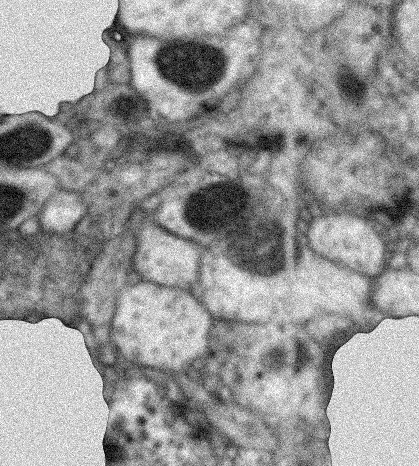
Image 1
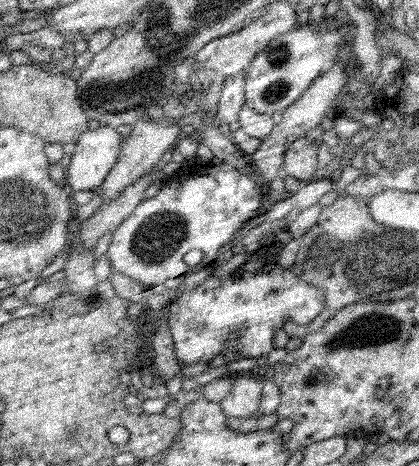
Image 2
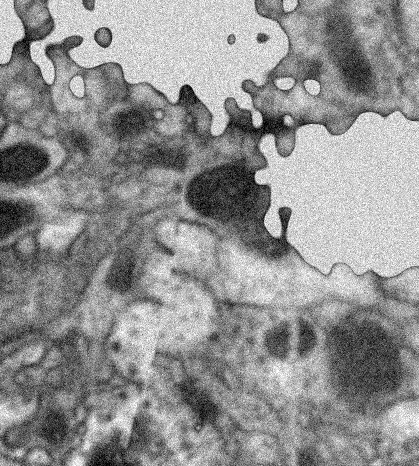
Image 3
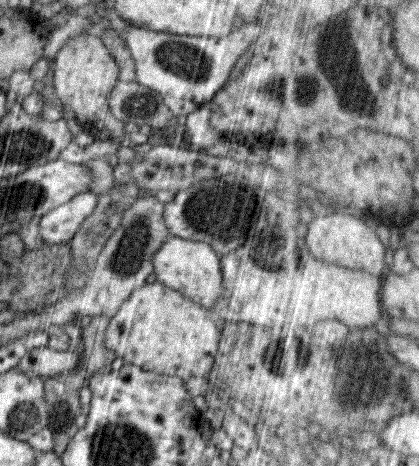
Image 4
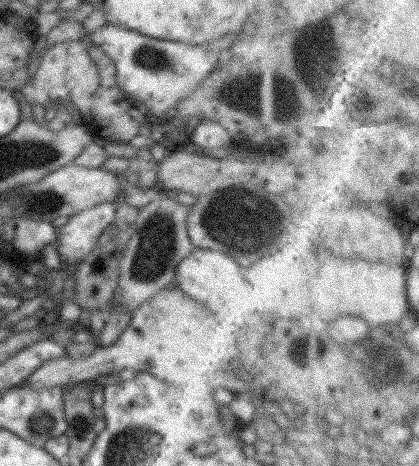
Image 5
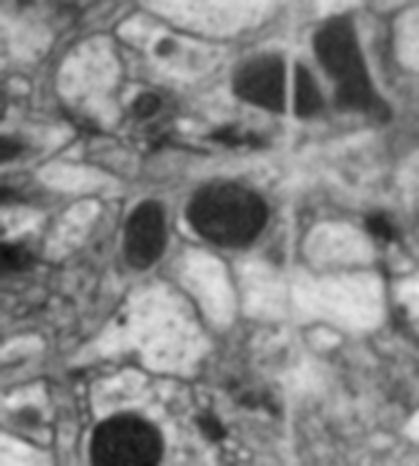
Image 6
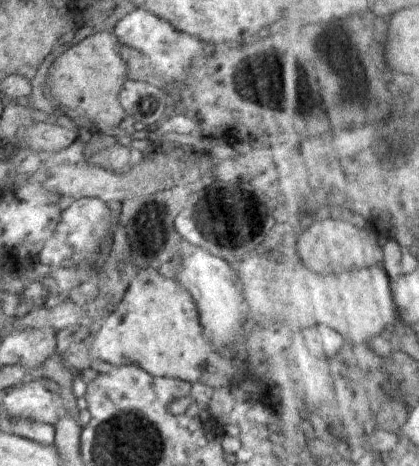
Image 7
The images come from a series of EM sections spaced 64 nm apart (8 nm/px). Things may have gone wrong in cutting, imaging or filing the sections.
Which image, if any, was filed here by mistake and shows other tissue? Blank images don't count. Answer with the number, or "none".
2

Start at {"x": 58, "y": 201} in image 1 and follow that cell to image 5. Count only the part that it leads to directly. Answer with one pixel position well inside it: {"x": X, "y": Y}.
{"x": 77, "y": 241}

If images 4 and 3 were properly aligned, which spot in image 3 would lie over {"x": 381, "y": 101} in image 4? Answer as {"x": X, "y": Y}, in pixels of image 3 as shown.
{"x": 385, "y": 84}

